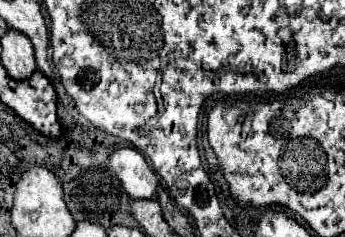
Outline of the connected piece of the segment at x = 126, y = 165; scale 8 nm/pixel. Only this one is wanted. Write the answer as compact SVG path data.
M115 149L109 155L109 165L131 199L155 199L157 175L137 149Z

